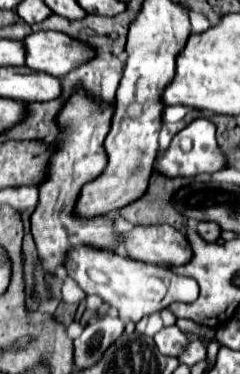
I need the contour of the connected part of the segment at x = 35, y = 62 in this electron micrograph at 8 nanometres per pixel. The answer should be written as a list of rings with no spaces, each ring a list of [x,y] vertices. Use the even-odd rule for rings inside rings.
[[[38,31],[24,39],[26,65],[36,71],[64,77],[72,69],[94,59],[94,49],[58,31]]]

